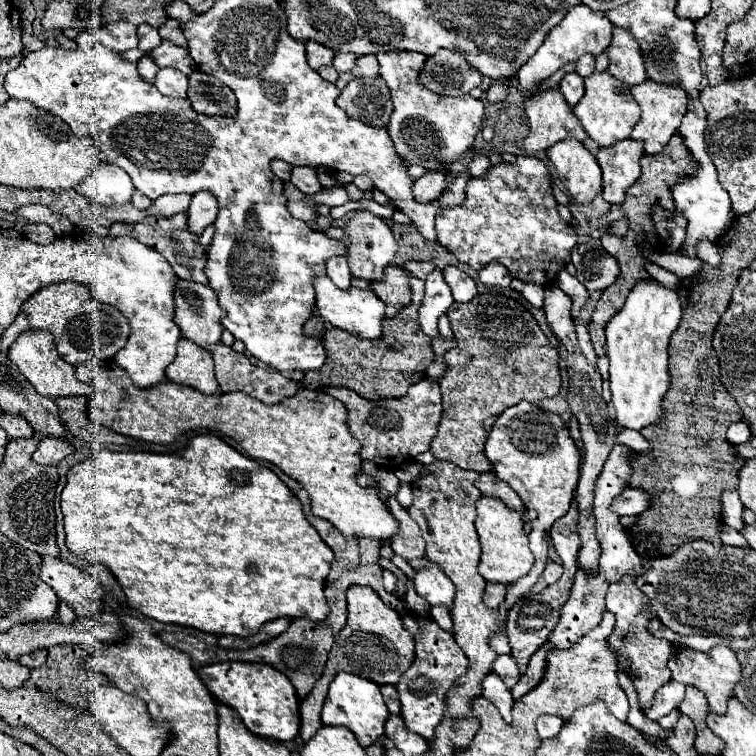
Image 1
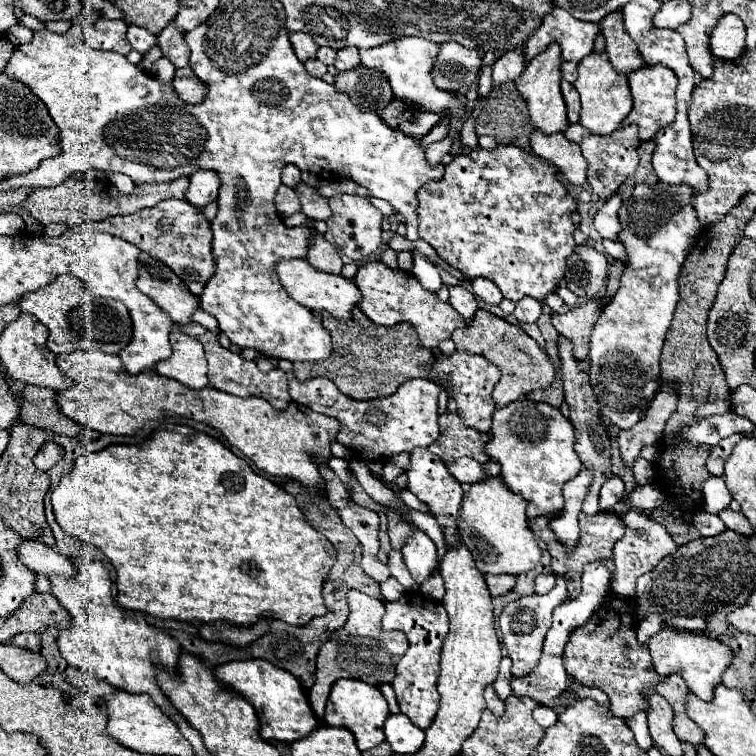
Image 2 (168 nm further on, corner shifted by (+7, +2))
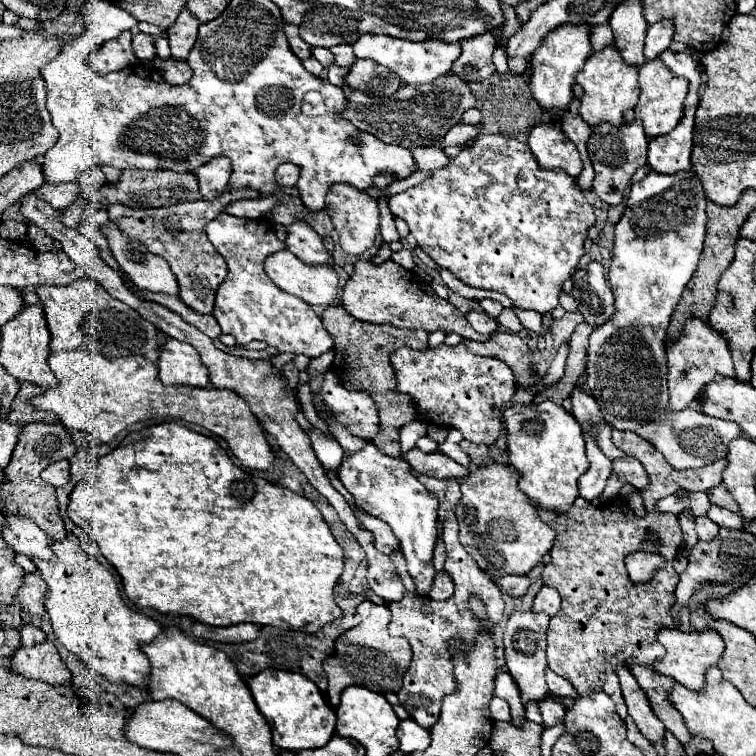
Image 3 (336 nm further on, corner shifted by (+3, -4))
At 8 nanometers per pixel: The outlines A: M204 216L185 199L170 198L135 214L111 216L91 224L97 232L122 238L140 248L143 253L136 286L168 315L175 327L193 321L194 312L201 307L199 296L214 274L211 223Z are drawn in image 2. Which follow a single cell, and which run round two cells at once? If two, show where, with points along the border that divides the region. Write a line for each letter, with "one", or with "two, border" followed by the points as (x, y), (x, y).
A: two, border (143, 253), (148, 253), (163, 261), (198, 296)

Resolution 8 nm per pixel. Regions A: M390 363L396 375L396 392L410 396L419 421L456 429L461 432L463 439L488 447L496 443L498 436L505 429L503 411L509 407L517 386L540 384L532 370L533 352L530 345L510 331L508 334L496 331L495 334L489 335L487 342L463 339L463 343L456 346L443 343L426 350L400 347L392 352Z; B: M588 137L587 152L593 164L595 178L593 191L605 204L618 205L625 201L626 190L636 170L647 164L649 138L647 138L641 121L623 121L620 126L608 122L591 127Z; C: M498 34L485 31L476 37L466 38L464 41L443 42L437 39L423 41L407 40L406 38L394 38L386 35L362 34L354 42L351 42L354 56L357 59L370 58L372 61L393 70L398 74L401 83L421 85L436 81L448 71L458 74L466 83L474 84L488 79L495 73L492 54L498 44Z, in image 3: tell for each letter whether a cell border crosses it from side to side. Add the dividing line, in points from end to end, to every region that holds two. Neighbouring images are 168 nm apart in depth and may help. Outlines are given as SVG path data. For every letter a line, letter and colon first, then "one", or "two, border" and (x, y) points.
A: two, border (462, 343), (474, 353), (486, 354), (501, 359), (510, 368), (517, 385)
B: one
C: two, border (461, 41), (460, 53), (451, 64), (451, 70)

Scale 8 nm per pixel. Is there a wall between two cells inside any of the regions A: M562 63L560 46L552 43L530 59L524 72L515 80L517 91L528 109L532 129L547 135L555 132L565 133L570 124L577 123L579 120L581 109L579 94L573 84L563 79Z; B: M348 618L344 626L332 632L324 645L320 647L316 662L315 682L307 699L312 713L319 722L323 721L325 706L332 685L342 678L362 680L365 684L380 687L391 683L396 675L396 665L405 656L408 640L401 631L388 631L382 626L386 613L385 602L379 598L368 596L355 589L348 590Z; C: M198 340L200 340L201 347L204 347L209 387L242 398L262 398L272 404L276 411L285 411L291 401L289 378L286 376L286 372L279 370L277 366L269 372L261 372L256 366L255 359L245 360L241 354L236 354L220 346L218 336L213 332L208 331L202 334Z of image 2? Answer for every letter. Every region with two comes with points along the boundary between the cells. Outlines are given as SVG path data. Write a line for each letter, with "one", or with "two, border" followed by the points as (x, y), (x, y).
A: two, border (562, 78), (560, 81), (560, 93), (565, 104), (567, 119), (571, 123)
B: one
C: one

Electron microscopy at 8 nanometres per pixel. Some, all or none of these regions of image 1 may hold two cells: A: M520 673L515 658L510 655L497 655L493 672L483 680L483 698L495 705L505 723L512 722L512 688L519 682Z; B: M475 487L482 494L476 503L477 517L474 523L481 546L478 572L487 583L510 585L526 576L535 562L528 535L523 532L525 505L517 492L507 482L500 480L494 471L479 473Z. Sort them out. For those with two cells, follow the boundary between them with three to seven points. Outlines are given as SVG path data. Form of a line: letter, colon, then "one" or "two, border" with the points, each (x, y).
A: two, border (493, 672), (496, 673), (510, 691)
B: two, border (482, 495), (500, 497), (509, 507), (517, 509), (523, 517)

